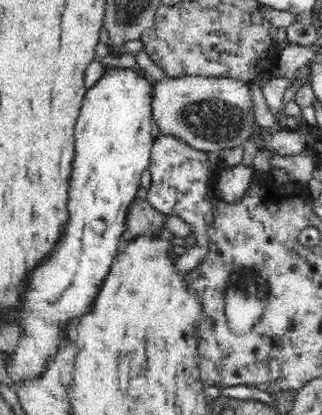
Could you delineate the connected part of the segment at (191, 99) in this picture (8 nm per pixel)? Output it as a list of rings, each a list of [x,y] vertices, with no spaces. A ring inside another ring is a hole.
[[[182,76],[154,82],[150,102],[152,119],[162,134],[176,136],[184,143],[208,152],[243,146],[254,132],[251,84],[230,78]]]

